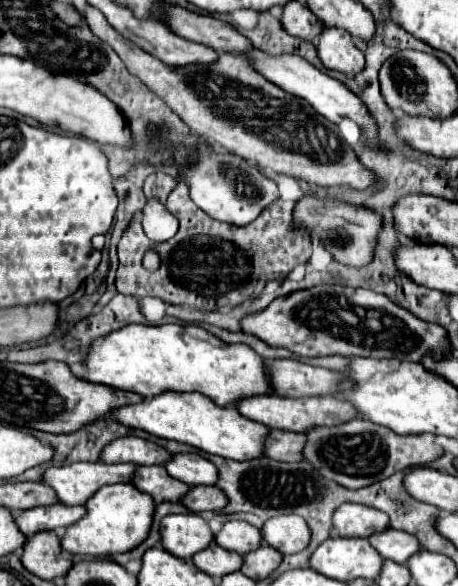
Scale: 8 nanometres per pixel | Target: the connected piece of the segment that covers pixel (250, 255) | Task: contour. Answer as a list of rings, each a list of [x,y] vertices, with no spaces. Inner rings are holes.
[[[178,179],[164,205],[180,221],[180,229],[172,239],[152,243],[144,235],[140,221],[134,217],[118,243],[120,265],[116,273],[116,289],[124,295],[152,295],[166,303],[214,311],[256,297],[268,281],[284,279],[298,263],[310,259],[310,235],[294,221],[296,201],[278,199],[270,203],[258,219],[238,227],[216,221],[198,209],[194,201],[190,201],[186,179]],[[150,249],[160,255],[160,267],[154,271],[144,269],[142,265],[142,259]]]

